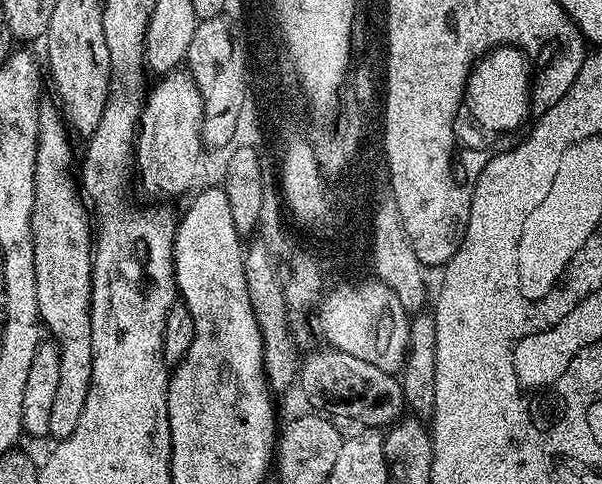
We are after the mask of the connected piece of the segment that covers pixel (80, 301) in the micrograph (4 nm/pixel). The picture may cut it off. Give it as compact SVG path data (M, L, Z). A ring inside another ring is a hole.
M42 107L35 154L35 198L31 210L31 234L37 314L44 331L54 336L50 337L59 350L59 390L55 390L49 427L49 436L54 441L66 440L68 436L75 434L75 426L79 426L79 414L83 414L83 402L87 402L91 378L89 303L93 289L95 228L94 225L93 228L89 225L91 212L86 201L79 195L74 169L73 172L69 169L73 164L73 144L69 139L71 133L62 120L60 111L56 107Z

